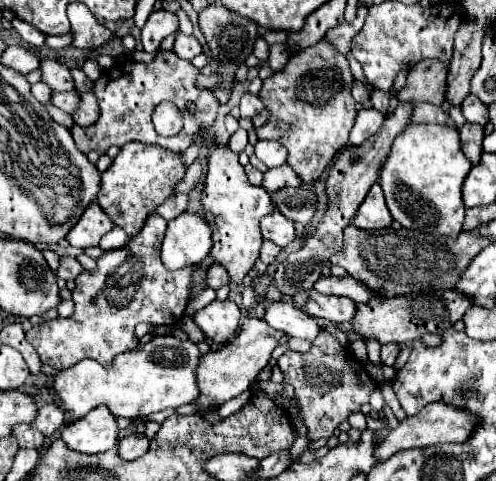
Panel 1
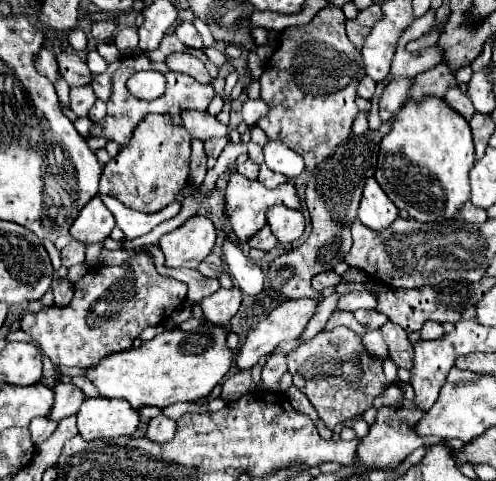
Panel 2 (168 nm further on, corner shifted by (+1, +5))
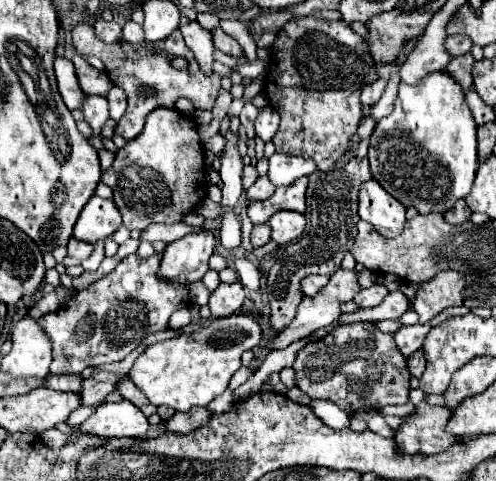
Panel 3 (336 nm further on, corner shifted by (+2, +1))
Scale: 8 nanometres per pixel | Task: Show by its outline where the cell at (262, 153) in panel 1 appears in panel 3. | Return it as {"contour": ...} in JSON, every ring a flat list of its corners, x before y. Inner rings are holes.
{"contour":[[274,154,270,156,270,170,268,178,274,186,290,186,296,178,308,176,316,170,312,160,306,160,302,156,290,156,290,154]]}

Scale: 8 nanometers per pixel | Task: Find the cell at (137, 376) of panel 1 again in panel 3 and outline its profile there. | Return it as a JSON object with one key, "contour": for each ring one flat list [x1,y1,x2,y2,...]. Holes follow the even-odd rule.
{"contour":[[232,314,208,324,202,332,182,334,172,340,164,340,146,348,146,352,134,362,128,376,134,386,154,404,170,406,174,410,190,410,194,406,206,406,228,386,232,374,240,368,240,356,244,350,252,350,262,338,262,326,248,314]]}

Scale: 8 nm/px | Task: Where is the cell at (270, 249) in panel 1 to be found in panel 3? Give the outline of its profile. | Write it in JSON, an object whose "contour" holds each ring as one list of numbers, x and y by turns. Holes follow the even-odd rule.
{"contour":[[258,224,252,228,252,234,250,234,250,244,252,248,260,248,264,244,270,242,270,226,268,224]]}

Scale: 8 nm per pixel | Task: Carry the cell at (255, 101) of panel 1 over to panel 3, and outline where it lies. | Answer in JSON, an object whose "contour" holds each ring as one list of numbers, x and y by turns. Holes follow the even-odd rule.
{"contour":[[266,106,260,110,256,122,254,122,254,128,256,128,256,136,260,136,264,142,272,140,272,136,276,134,278,130,278,112,272,108,272,106]]}

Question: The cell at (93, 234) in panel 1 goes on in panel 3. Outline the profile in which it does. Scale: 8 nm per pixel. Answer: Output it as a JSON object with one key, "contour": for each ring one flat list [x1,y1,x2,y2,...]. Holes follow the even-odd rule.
{"contour":[[92,196,78,216,74,226,74,238,96,244,112,236,122,224,122,216,112,200]]}

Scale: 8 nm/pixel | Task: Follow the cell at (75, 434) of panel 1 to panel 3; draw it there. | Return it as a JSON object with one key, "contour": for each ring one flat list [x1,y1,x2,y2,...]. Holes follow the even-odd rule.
{"contour":[[128,400,120,402,102,402,96,406,96,412,78,428,70,428,66,423,58,423,58,428,65,434,84,432,102,438,144,438,148,430,148,418]]}

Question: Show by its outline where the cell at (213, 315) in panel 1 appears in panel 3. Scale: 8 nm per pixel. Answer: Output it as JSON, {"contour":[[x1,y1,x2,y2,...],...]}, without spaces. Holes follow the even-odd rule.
{"contour":[[240,282,220,284,212,292,208,306,210,306,210,312,214,318,222,318,222,316,230,316,230,314,240,312,244,298,246,298,246,292,244,292]]}

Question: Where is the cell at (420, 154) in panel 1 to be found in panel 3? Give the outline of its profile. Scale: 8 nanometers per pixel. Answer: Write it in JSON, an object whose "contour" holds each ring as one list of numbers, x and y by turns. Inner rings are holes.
{"contour":[[444,70,428,74,418,86,408,86,402,82,398,98,394,102,394,110,376,124,370,136,368,158,374,180,402,206,406,208,414,206,418,214,426,212,444,214,450,204,454,204,460,198,466,198,474,182,478,156,476,156,476,122,464,102,462,86,458,86,458,82,450,78]]}

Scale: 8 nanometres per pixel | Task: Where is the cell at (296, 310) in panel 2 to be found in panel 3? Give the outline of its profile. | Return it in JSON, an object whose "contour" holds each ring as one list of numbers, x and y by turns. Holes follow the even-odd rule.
{"contour":[[338,270,338,272,334,272,334,276,330,278,330,282,316,296,302,298,302,302,298,304,298,312,296,312,292,324,286,326,282,332,278,332,278,336,270,338,268,344,266,344,266,350,286,348,286,346,290,346,296,340,300,340,304,336,310,336,312,332,320,330,320,328,330,326,338,318,338,314,340,314,340,304,346,302,346,300,352,300,358,290,360,288,358,288,358,272,356,270]]}

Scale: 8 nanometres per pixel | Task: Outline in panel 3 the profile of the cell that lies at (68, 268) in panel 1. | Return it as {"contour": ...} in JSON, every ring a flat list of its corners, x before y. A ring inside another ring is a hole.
{"contour":[[72,238,72,240,68,242,68,254,66,254,66,258,62,260,62,264,64,264,64,266,76,266,76,264,82,264,82,262,92,254,92,250,94,250,92,244,80,242,80,240]]}

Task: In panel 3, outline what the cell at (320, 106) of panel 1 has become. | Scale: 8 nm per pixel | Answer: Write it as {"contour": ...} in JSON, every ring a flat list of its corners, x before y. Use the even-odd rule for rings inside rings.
{"contour":[[318,10,310,16,290,20,286,28,278,32,278,40,274,42,270,66,264,78,266,98,280,114,280,128,272,138,276,152,310,158,318,170,328,170,340,156,346,154,348,140,356,134,358,122,362,118,360,90,376,78,376,64,368,54,364,38,350,30,342,16,338,16,338,10]]}

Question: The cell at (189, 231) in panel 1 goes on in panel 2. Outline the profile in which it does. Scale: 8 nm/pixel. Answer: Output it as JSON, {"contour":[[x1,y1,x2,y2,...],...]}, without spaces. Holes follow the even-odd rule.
{"contour":[[191,216,183,226,165,234,159,248,165,254,165,264,171,268,197,268,215,246,215,226,205,216]]}

